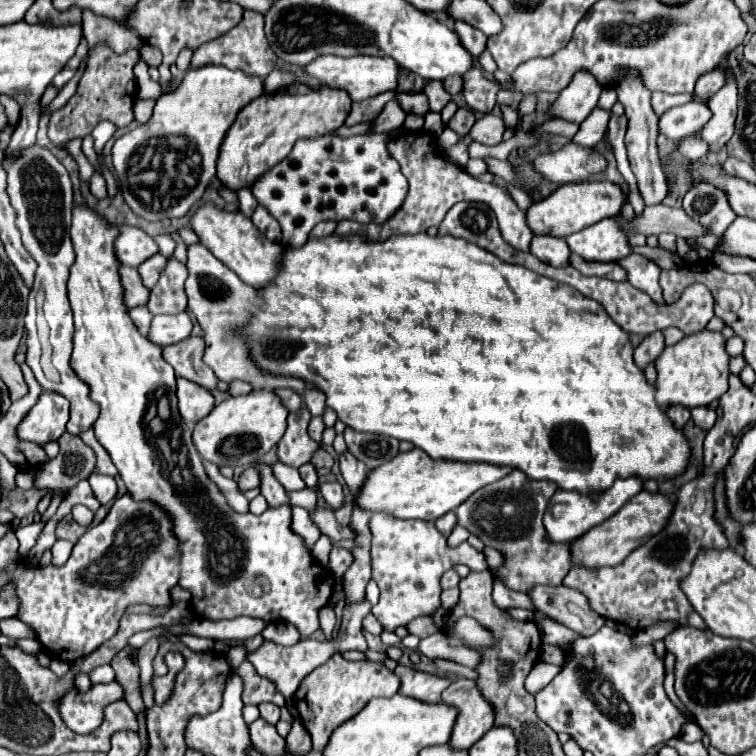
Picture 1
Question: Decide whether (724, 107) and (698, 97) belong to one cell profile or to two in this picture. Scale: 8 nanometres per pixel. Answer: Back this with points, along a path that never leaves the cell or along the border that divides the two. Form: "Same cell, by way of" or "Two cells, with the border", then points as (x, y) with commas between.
Two cells, with the border (707, 104), (708, 101), (724, 86), (725, 75), (723, 67)

